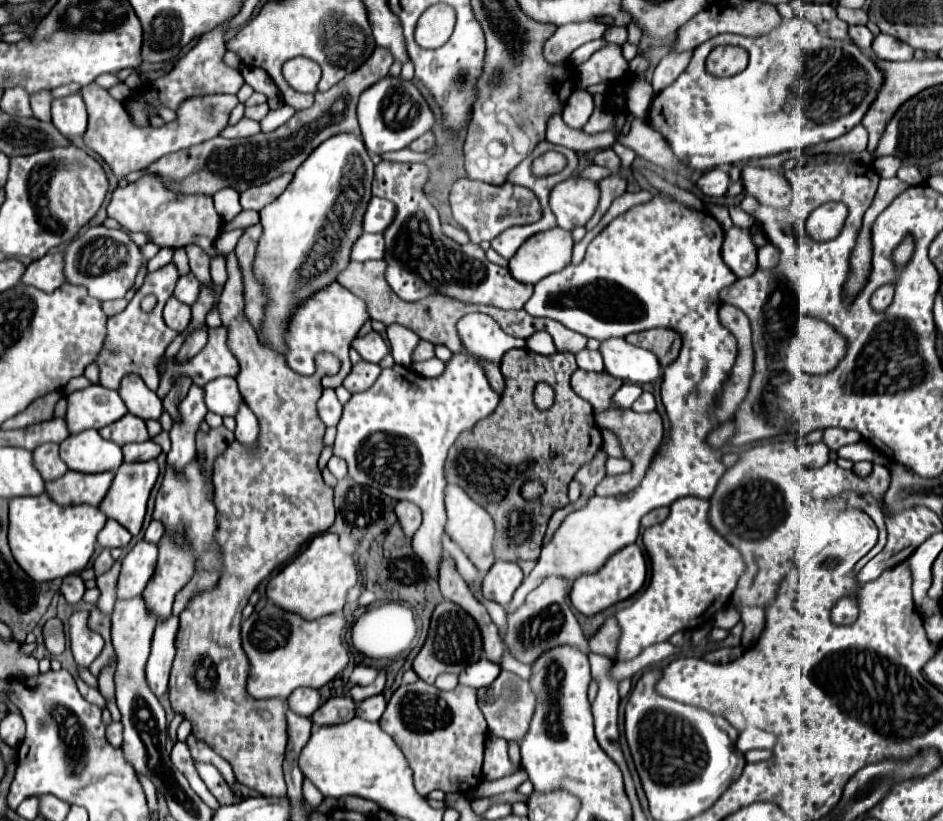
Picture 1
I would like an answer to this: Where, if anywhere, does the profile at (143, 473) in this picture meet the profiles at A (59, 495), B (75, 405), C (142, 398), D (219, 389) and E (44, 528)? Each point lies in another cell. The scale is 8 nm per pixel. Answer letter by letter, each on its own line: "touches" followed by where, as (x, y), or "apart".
A: touches (108, 489)
B: apart
C: apart
D: apart
E: touches (103, 512)

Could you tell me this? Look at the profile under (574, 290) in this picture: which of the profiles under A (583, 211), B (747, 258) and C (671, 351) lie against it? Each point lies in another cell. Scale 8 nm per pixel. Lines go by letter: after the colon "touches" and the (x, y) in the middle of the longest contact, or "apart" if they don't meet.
A: apart
B: touches (729, 268)
C: touches (663, 327)

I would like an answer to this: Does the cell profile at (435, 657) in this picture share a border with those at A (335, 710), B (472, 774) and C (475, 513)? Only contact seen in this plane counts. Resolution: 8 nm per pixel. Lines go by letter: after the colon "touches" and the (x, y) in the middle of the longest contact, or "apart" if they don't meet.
A: apart
B: touches (426, 681)
C: apart

